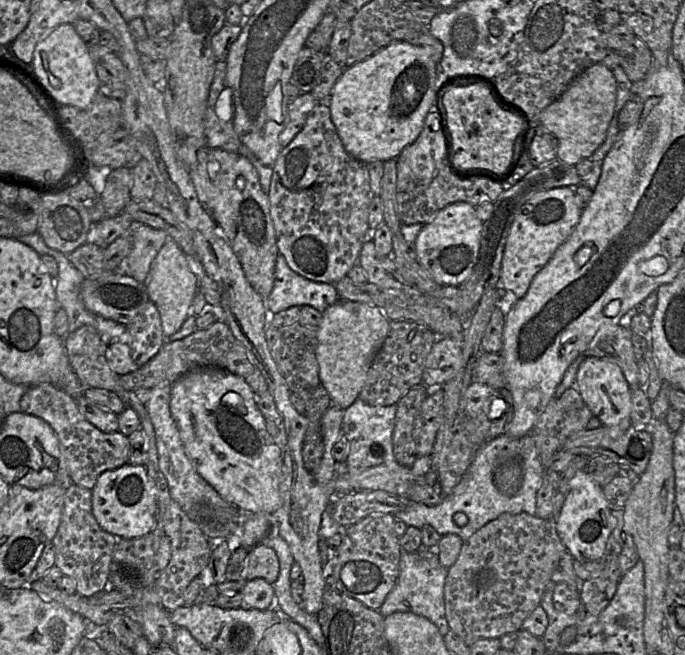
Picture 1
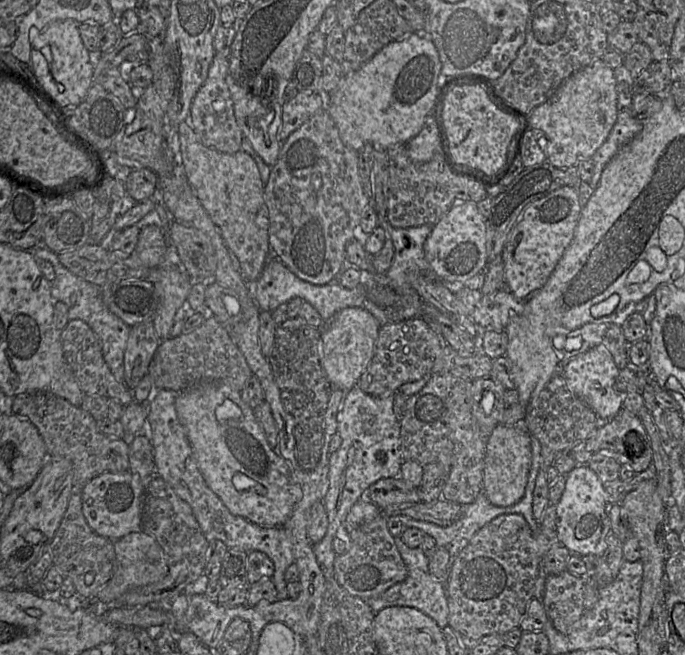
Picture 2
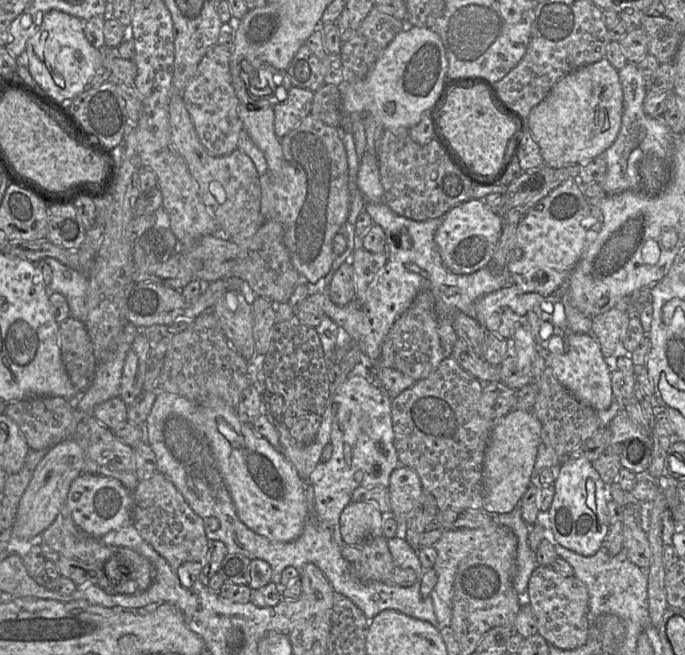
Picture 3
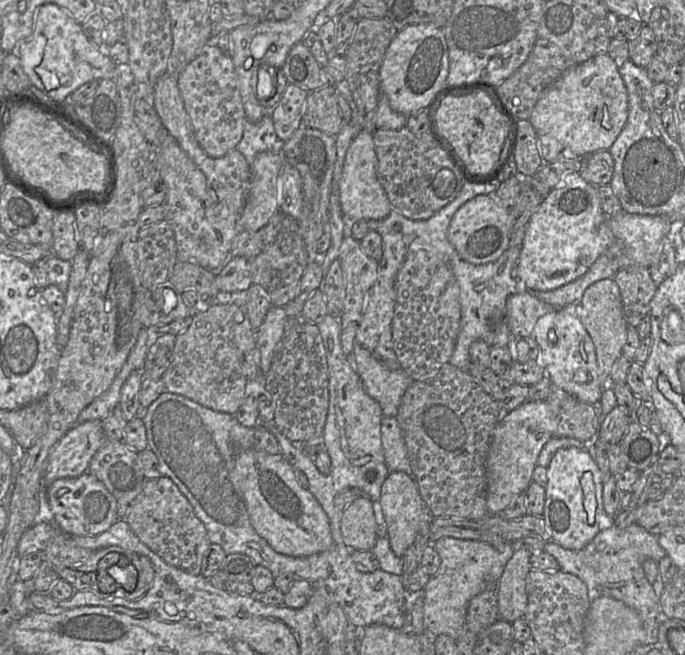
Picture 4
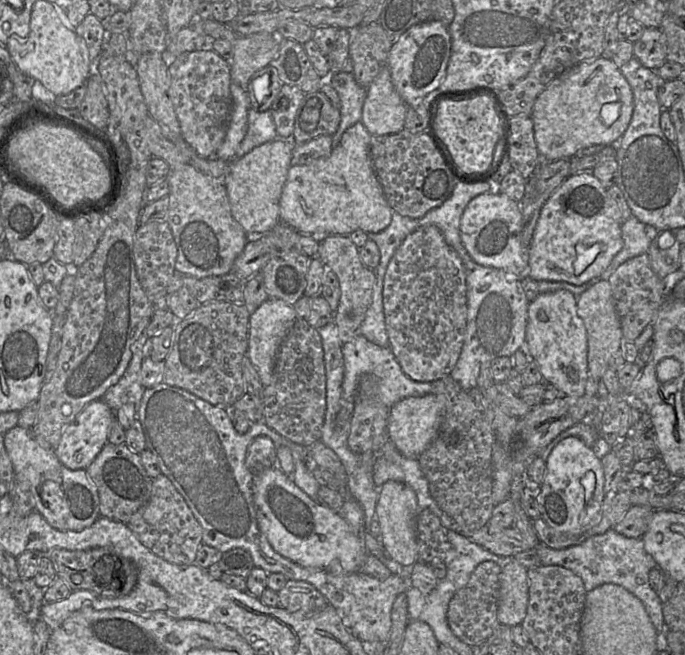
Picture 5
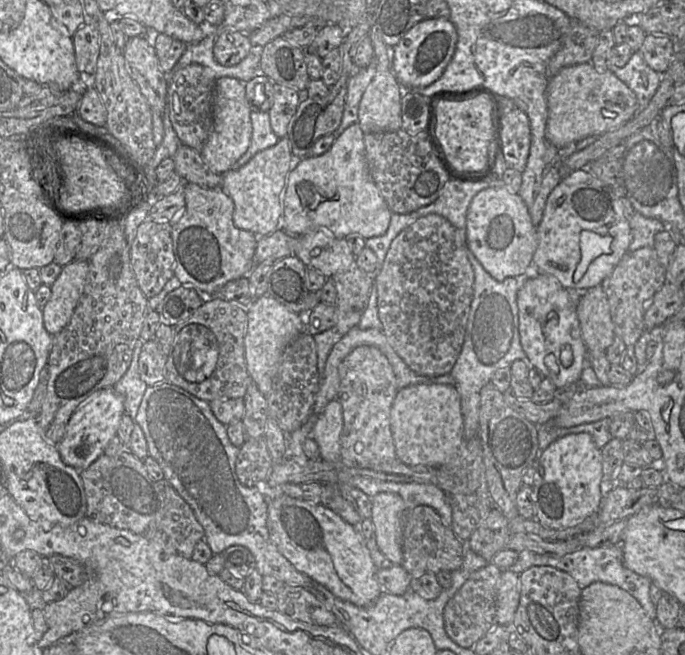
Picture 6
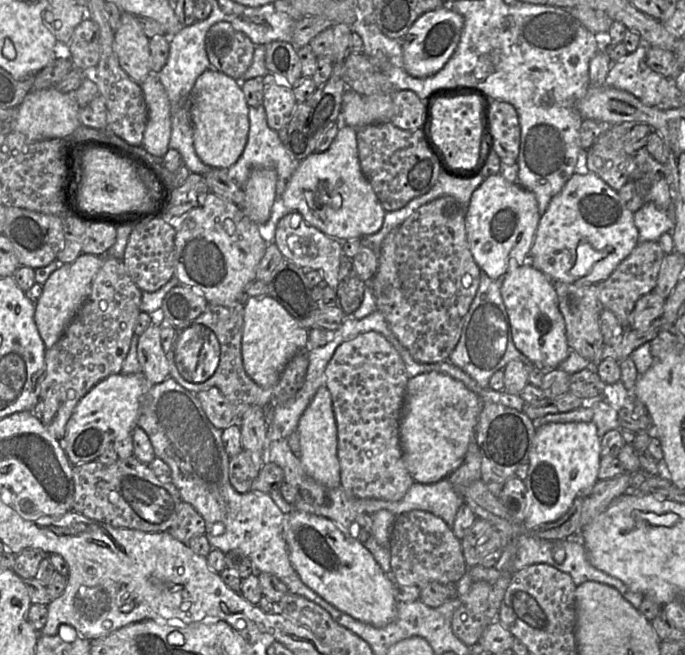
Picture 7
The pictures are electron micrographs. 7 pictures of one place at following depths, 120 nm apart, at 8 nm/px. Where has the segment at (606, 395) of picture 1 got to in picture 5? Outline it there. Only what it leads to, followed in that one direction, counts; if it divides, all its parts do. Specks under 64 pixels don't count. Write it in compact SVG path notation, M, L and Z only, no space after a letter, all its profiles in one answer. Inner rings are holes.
M565 289L543 293L528 304L526 342L536 360L543 382L551 383L567 396L586 394L588 380L588 338L583 320L578 315L577 298Z

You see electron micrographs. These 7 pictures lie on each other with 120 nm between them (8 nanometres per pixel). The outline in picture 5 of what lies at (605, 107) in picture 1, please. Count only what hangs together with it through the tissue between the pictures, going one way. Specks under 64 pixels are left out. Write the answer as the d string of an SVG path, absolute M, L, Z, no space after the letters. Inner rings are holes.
M599 57L573 66L553 79L534 103L531 117L541 159L570 159L576 156L579 150L592 145L615 145L628 128L633 109L632 89L611 59Z

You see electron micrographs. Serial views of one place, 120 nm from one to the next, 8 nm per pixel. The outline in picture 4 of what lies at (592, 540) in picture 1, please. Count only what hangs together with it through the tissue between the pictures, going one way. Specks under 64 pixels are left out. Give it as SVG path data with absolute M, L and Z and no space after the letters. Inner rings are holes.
M565 447L557 450L547 467L543 518L552 541L570 550L583 549L603 529L613 525L603 501L603 473L586 449Z

